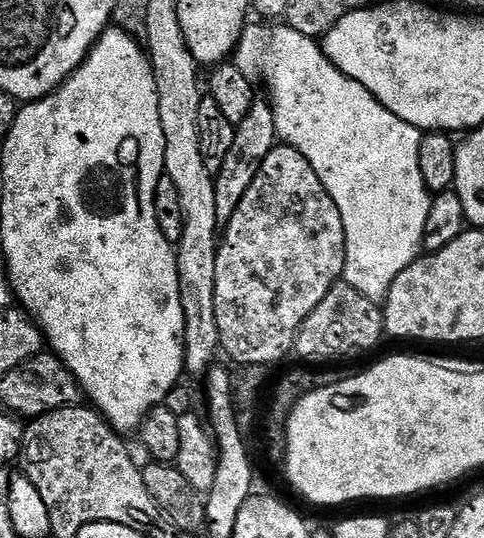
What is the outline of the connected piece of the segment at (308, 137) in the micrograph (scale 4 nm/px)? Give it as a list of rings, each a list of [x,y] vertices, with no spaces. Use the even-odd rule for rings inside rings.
[[[254,21],[248,22],[235,46],[233,64],[245,75],[256,77],[263,74],[263,83],[267,86],[266,98],[273,109],[279,139],[286,146],[297,149],[297,153],[313,165],[313,173],[321,177],[325,193],[333,197],[333,205],[337,205],[337,213],[341,213],[341,225],[345,225],[342,282],[370,299],[386,299],[393,281],[397,281],[397,273],[419,258],[425,221],[429,221],[433,195],[425,181],[421,181],[419,160],[424,132],[412,130],[409,121],[401,121],[397,113],[389,113],[389,109],[385,109],[385,105],[381,105],[381,101],[377,101],[365,85],[338,71],[316,40],[305,37],[305,33],[297,33],[297,29],[292,27],[262,27]],[[408,132],[411,140],[403,139],[403,134]]]

